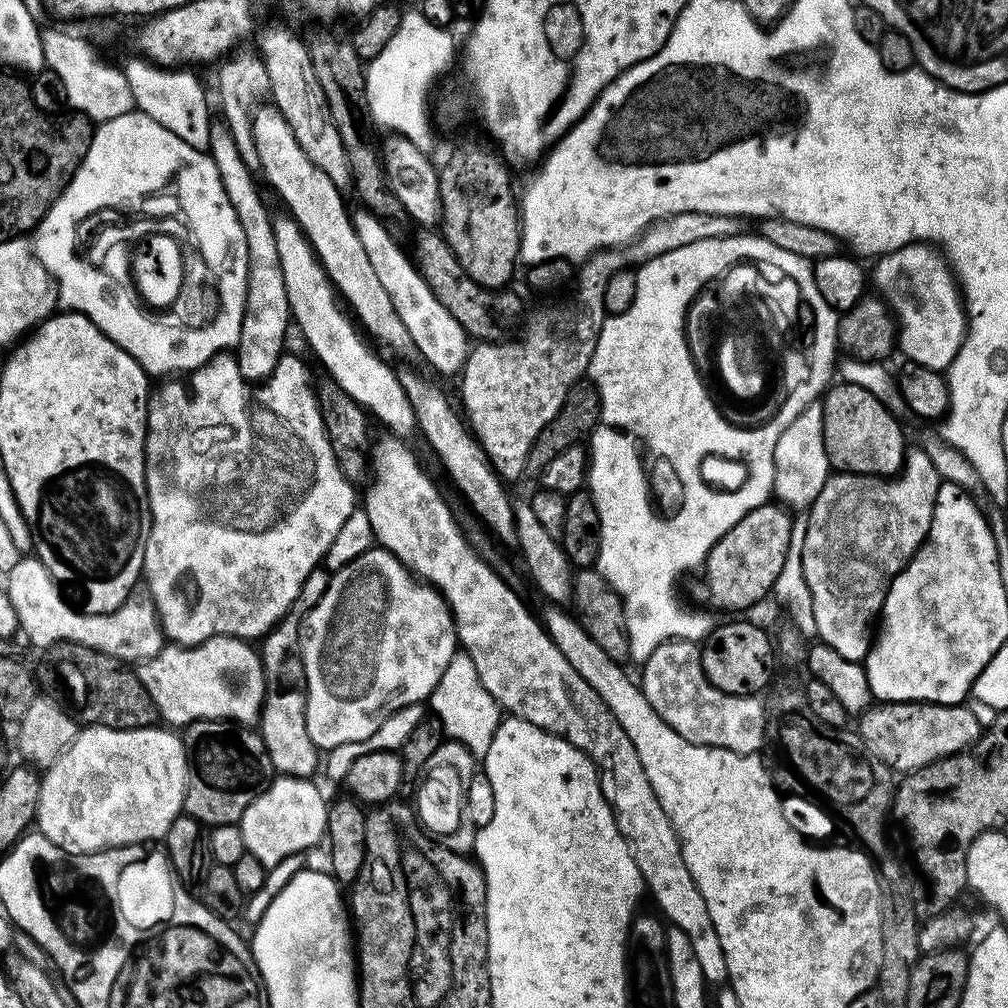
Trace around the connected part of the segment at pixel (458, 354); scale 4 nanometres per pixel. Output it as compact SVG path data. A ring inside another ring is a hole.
M360 210L352 216L352 224L356 227L358 242L366 249L366 258L370 258L370 266L374 266L374 274L378 274L378 282L382 282L386 294L390 294L390 302L394 302L394 310L410 334L415 351L424 355L425 362L434 371L455 377L463 369L470 351L470 337L463 325L438 302L413 257L409 253L407 256L388 233L389 225L385 221L367 210Z

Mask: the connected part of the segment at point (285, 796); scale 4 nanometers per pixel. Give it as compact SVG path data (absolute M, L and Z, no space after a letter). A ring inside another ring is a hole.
M279 775L260 796L244 810L238 823L245 851L254 854L265 868L274 867L282 858L295 852L307 852L325 839L328 827L328 804L324 796L305 777Z

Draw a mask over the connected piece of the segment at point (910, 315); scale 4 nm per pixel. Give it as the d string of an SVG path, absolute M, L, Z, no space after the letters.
M931 243L911 244L879 257L873 264L870 284L896 318L899 351L904 351L913 364L944 372L954 362L968 331L962 293L947 259Z

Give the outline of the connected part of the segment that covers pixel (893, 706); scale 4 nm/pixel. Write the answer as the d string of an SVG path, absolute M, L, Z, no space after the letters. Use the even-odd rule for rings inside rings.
M922 700L876 702L859 713L858 734L877 761L899 774L921 768L971 749L982 735L982 723L964 704L925 704Z

